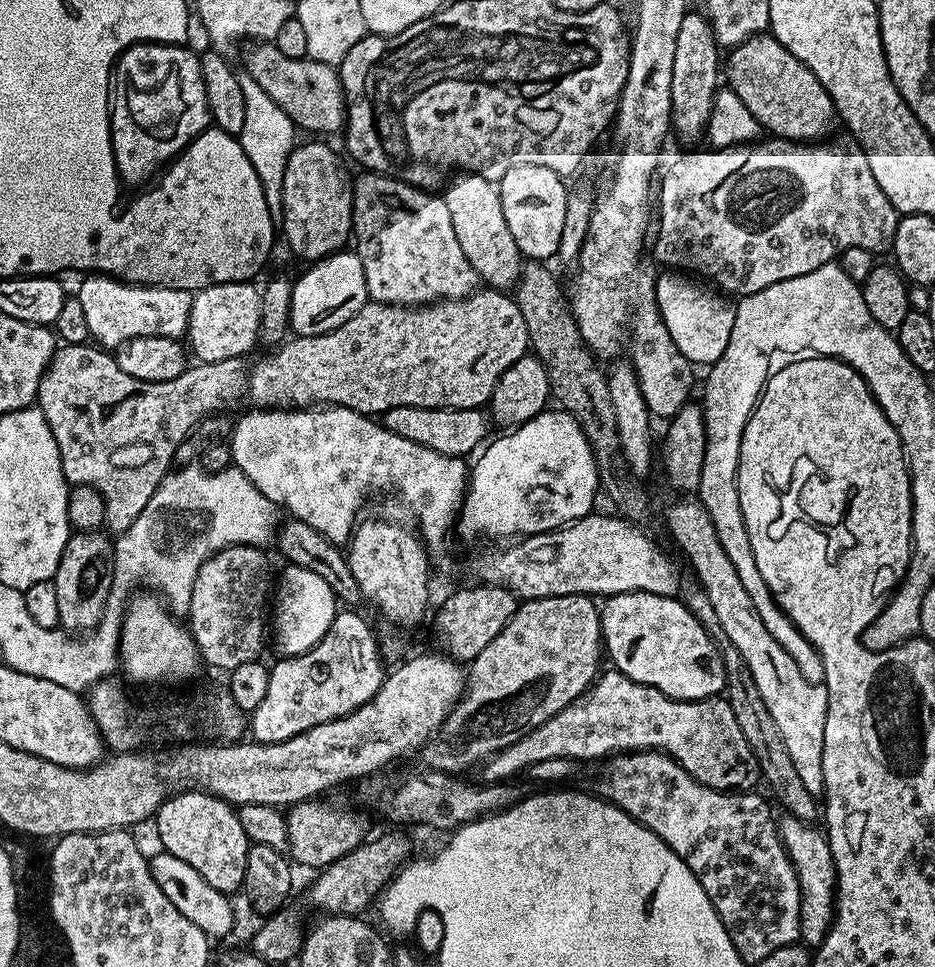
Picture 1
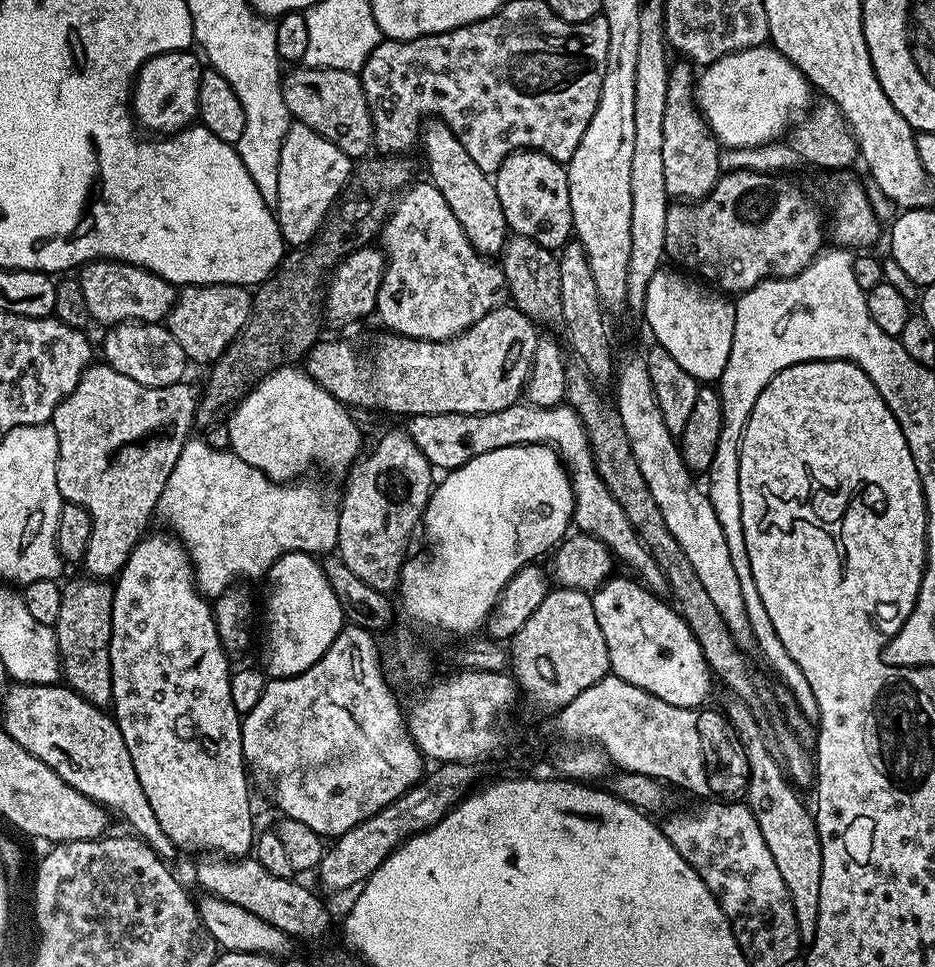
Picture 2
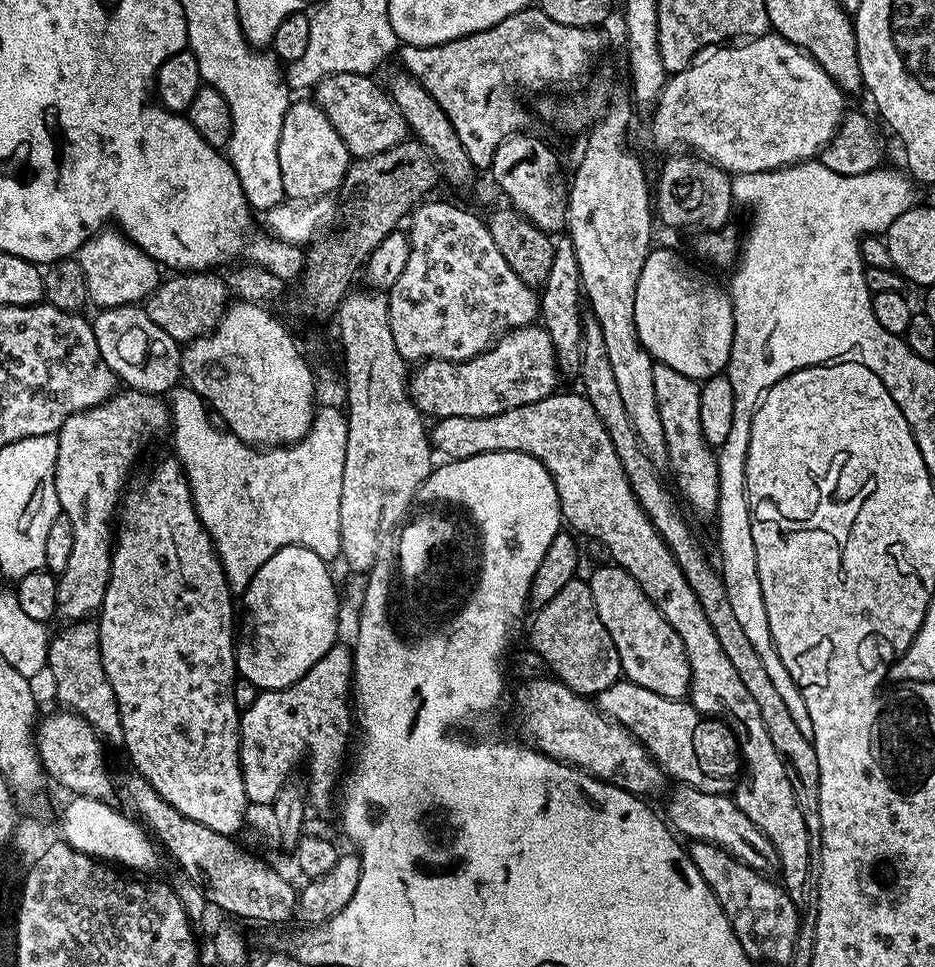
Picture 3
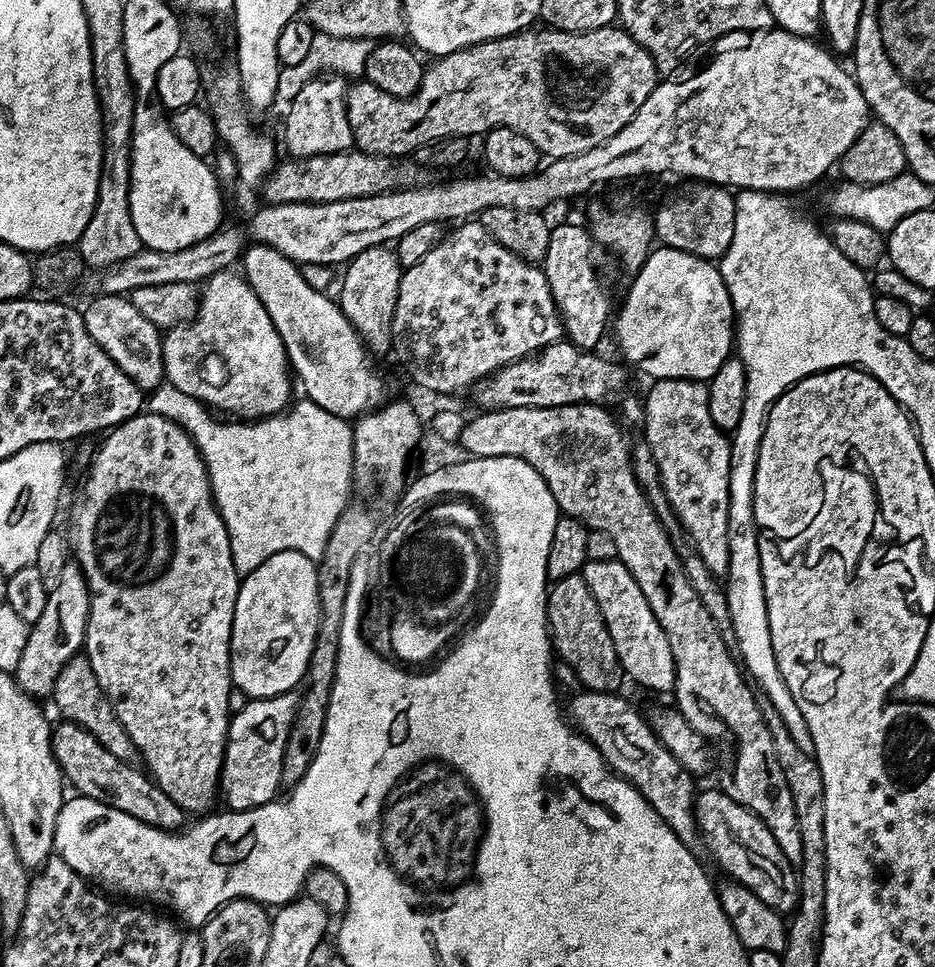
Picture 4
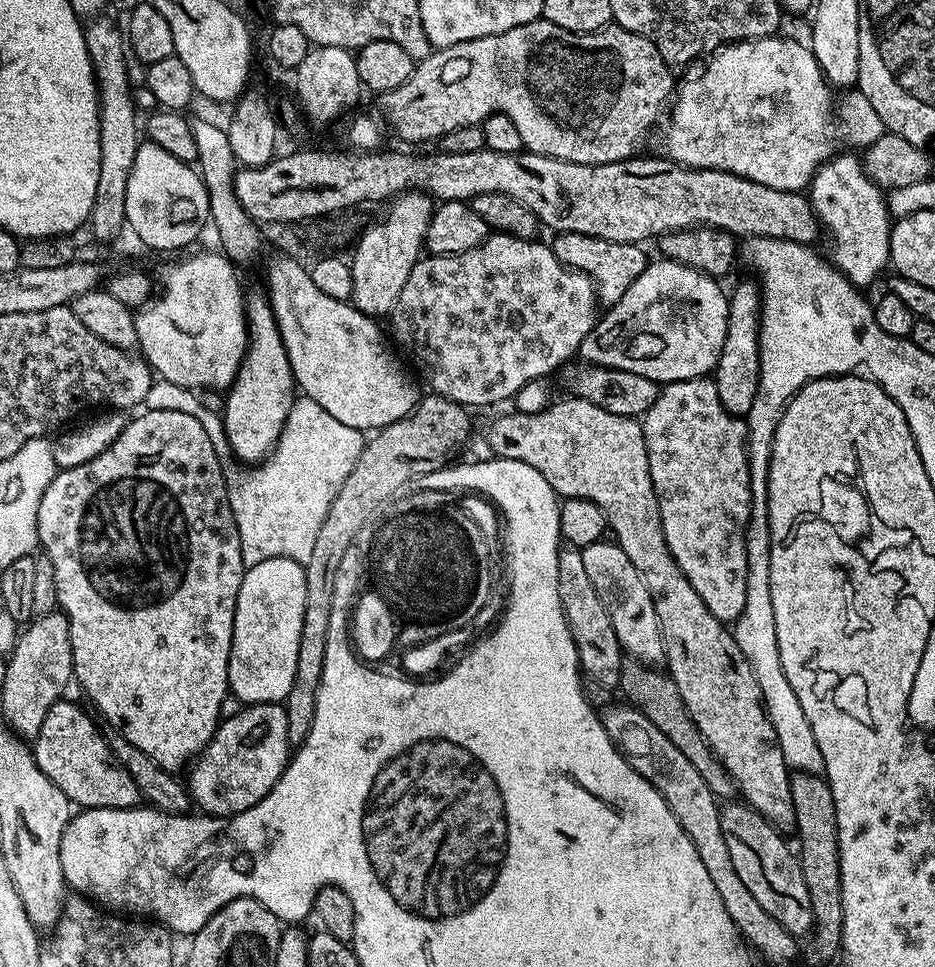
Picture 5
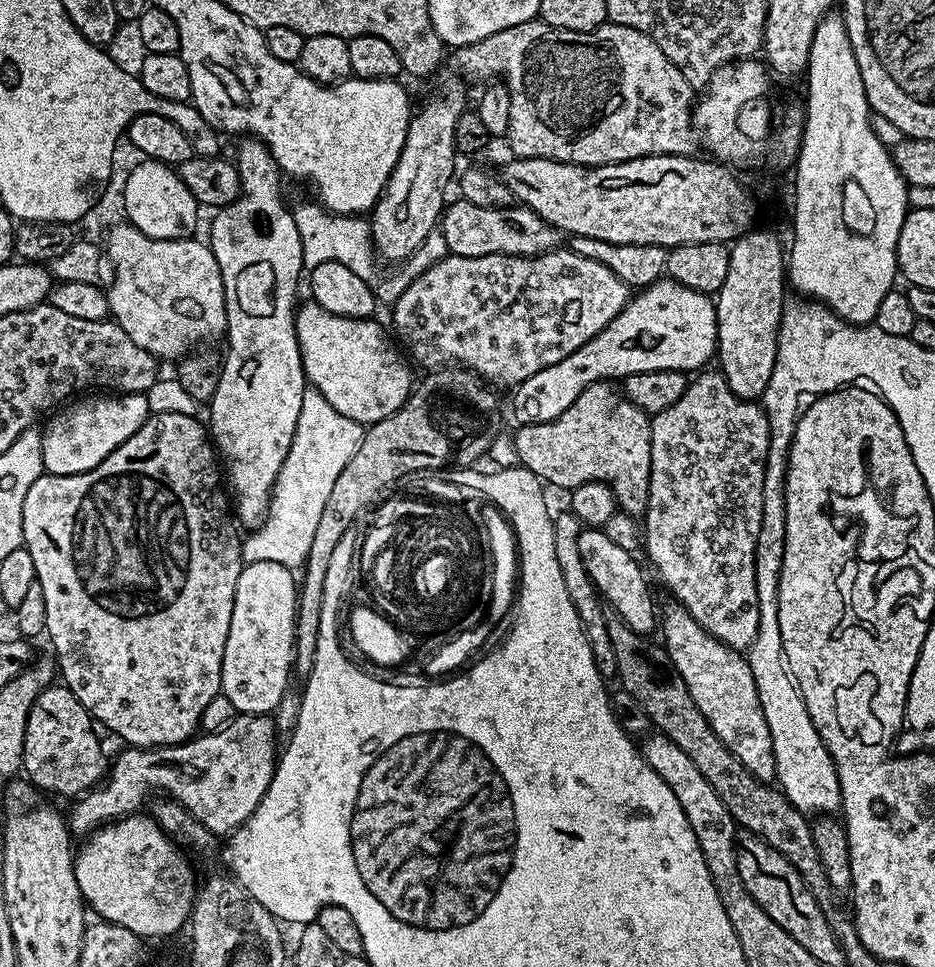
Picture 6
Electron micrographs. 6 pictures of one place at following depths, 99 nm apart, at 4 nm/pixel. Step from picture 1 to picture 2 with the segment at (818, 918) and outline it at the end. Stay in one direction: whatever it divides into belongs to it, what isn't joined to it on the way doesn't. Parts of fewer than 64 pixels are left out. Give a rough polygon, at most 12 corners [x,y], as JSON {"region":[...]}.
{"region":[[726,708],[747,806],[786,882],[801,941],[818,930],[822,846],[753,709]]}

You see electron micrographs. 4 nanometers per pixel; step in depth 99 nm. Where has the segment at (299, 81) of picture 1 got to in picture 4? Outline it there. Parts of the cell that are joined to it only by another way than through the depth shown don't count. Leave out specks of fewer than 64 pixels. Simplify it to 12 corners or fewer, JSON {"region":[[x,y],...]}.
{"region":[[623,27],[536,31],[365,80],[355,147],[402,158],[502,127],[545,157],[614,138],[657,86]]}

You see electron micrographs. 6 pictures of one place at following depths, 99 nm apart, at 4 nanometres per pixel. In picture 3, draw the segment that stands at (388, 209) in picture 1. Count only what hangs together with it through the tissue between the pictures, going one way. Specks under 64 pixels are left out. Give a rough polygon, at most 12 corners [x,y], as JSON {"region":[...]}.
{"region":[[411,213],[388,289],[405,362],[480,356],[540,298],[483,219]]}

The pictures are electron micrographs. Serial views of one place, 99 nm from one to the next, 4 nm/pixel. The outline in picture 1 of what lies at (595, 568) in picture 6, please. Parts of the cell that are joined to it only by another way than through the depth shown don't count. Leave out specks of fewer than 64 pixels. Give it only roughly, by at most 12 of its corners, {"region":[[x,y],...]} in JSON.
{"region":[[607,597],[611,667],[675,700],[724,691],[720,650],[683,599]]}

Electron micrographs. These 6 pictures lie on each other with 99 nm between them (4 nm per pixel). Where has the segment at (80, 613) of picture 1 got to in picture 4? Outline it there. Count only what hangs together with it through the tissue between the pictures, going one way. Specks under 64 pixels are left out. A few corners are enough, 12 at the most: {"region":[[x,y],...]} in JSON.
{"region":[[87,656],[58,674],[50,700],[114,758],[143,765]]}

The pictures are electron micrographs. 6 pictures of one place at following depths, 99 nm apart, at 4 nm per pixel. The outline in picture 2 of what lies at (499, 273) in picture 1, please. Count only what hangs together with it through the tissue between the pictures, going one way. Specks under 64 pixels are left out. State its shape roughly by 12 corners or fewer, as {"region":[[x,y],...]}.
{"region":[[443,120],[422,128],[427,179],[481,256],[510,229],[493,177]]}

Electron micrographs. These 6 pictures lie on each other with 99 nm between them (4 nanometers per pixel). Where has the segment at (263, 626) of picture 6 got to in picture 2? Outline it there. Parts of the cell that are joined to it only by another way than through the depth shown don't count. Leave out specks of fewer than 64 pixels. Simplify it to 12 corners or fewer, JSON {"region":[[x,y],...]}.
{"region":[[323,563],[266,573],[263,671],[306,671],[346,619]]}

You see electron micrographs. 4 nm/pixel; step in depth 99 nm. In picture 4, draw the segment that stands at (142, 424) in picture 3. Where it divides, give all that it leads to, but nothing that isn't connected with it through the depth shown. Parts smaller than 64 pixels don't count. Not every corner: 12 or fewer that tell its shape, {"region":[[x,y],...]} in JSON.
{"region":[[70,562],[29,627],[14,673],[51,697],[84,647],[88,583]]}

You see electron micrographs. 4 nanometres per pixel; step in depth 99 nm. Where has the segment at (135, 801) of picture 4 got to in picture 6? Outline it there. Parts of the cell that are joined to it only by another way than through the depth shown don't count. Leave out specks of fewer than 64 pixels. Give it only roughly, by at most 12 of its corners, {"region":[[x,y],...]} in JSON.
{"region":[[49,686],[26,722],[22,772],[79,797],[109,757],[69,688]]}

